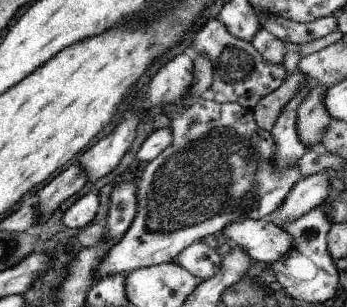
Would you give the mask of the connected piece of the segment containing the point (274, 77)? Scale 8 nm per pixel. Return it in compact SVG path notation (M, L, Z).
M218 16L207 18L197 29L199 30L191 33L193 36L187 52L191 57L205 56L211 62L209 89L213 92L213 100L217 103L236 103L245 110L252 110L263 96L276 90L283 82L284 68L262 60L249 43L231 36L218 20Z

